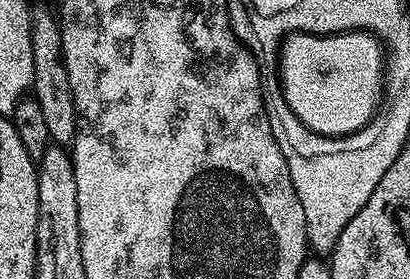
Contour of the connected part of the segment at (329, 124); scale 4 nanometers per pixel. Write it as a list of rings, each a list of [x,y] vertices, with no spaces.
[[[367,31],[337,35],[291,33],[279,49],[283,96],[296,117],[318,135],[352,135],[380,110],[385,86],[385,48]]]

